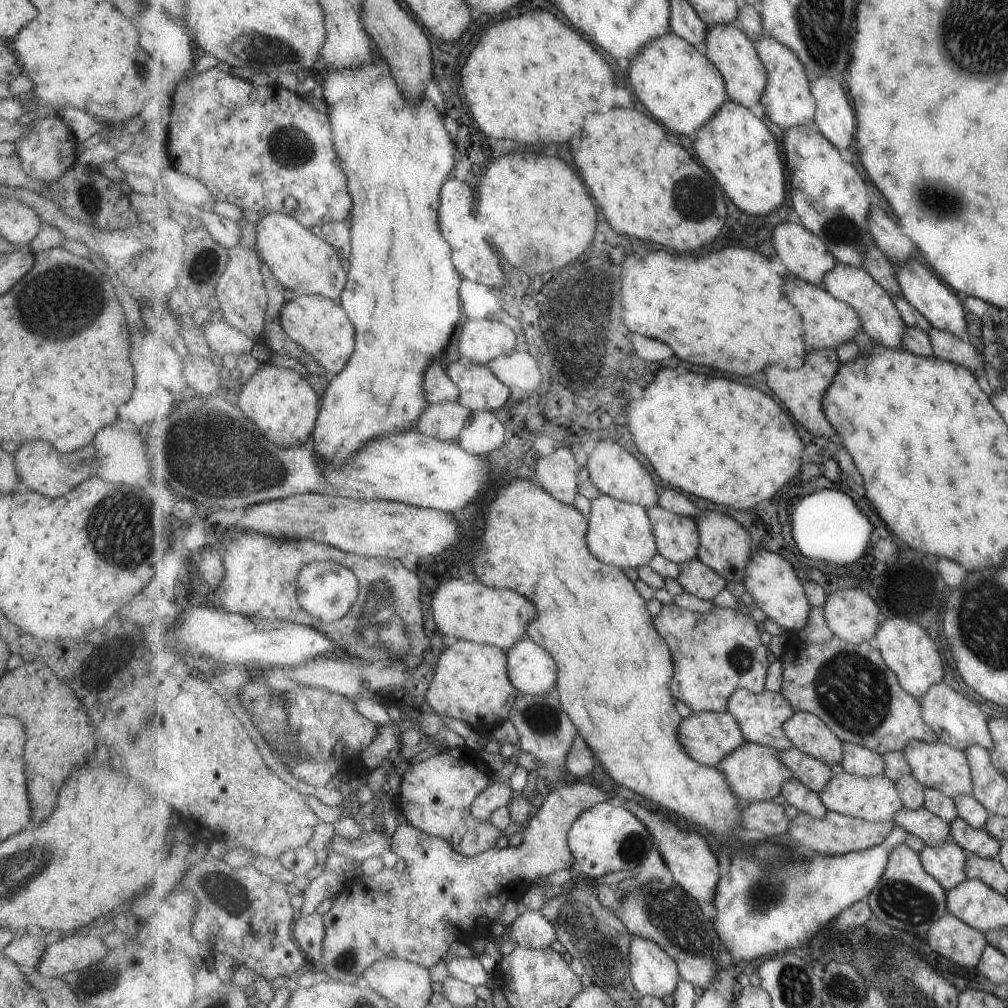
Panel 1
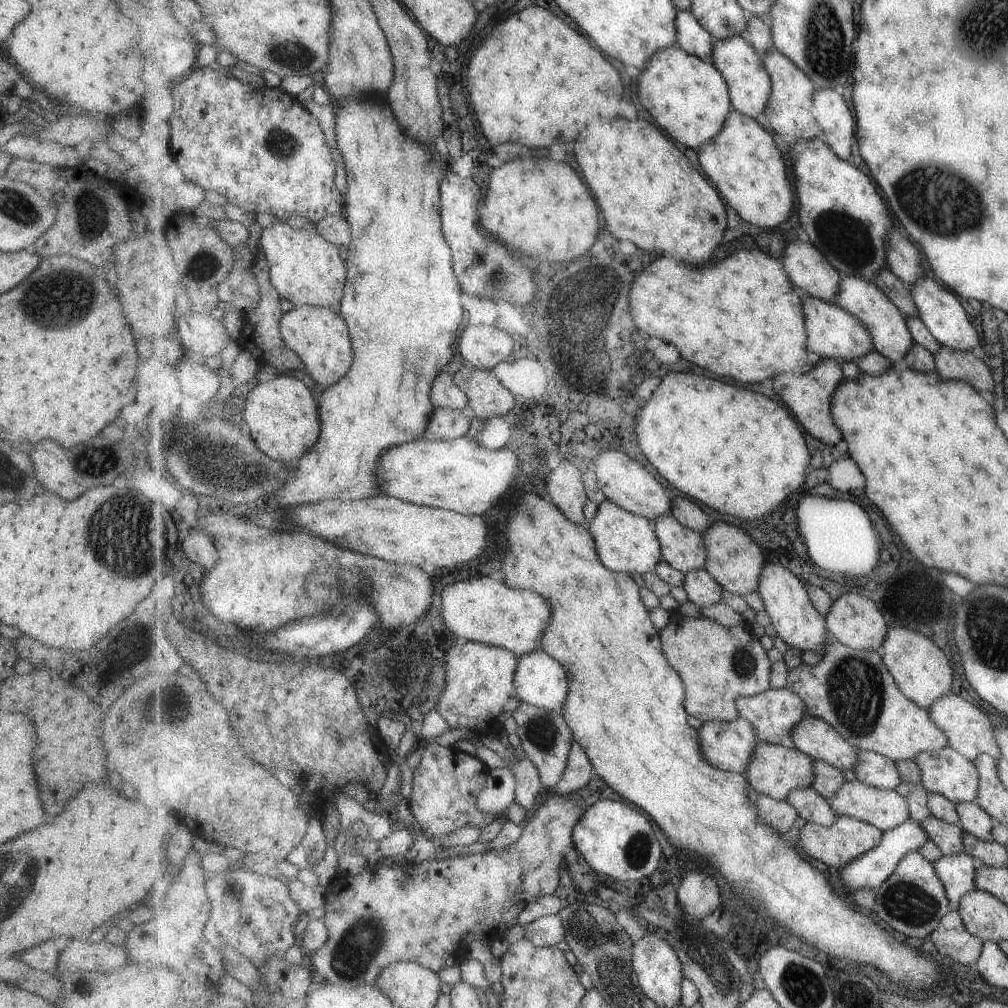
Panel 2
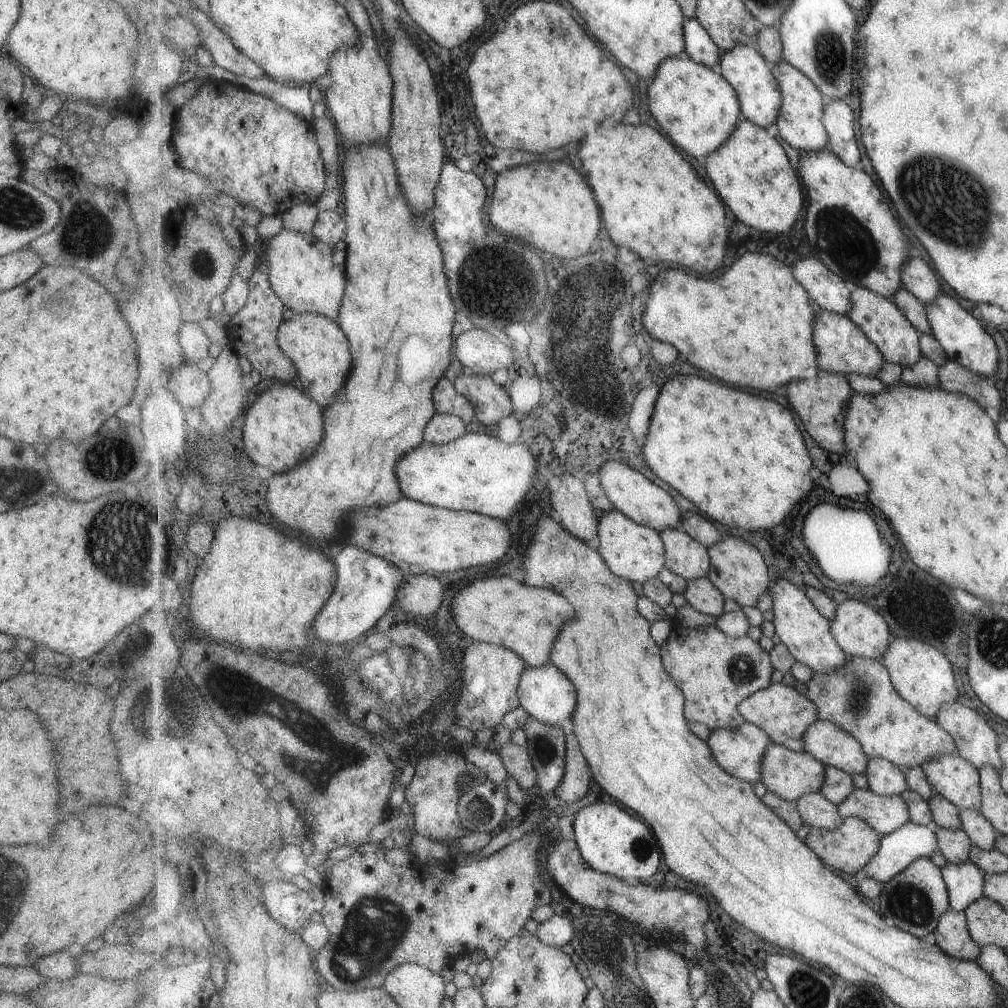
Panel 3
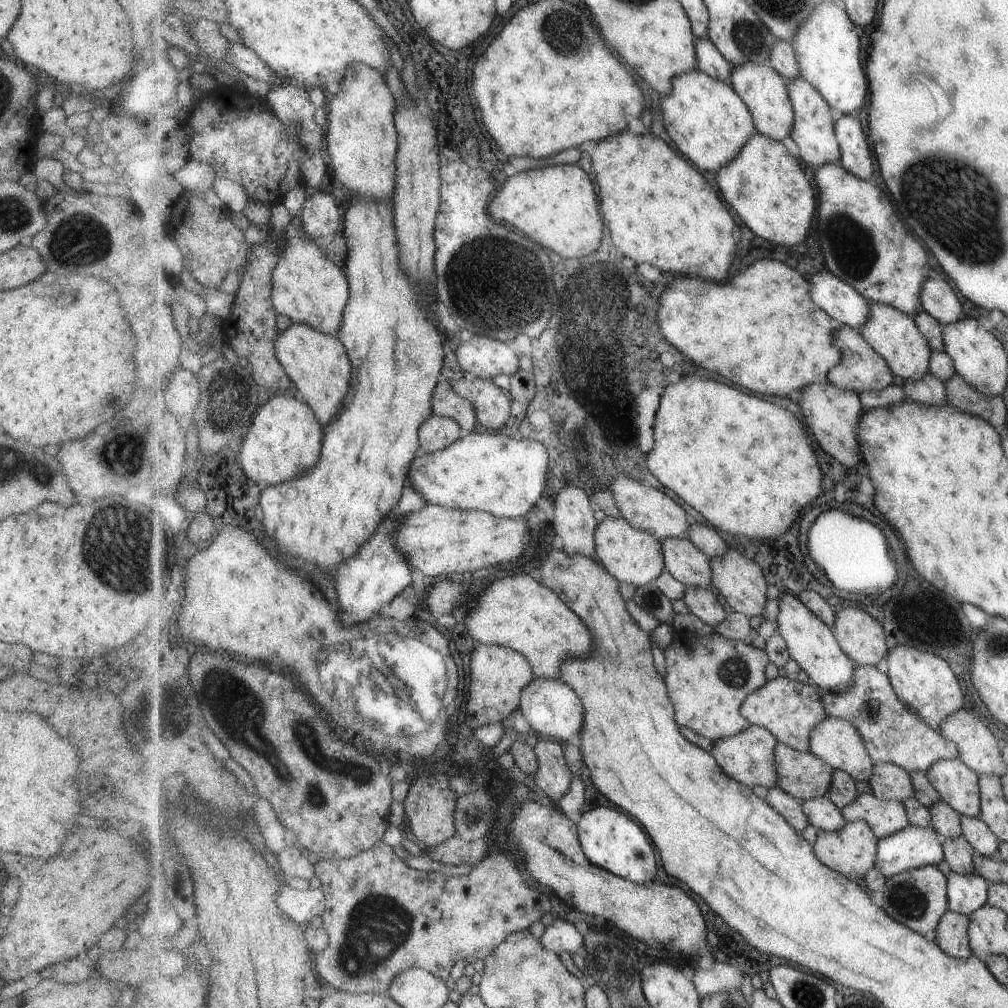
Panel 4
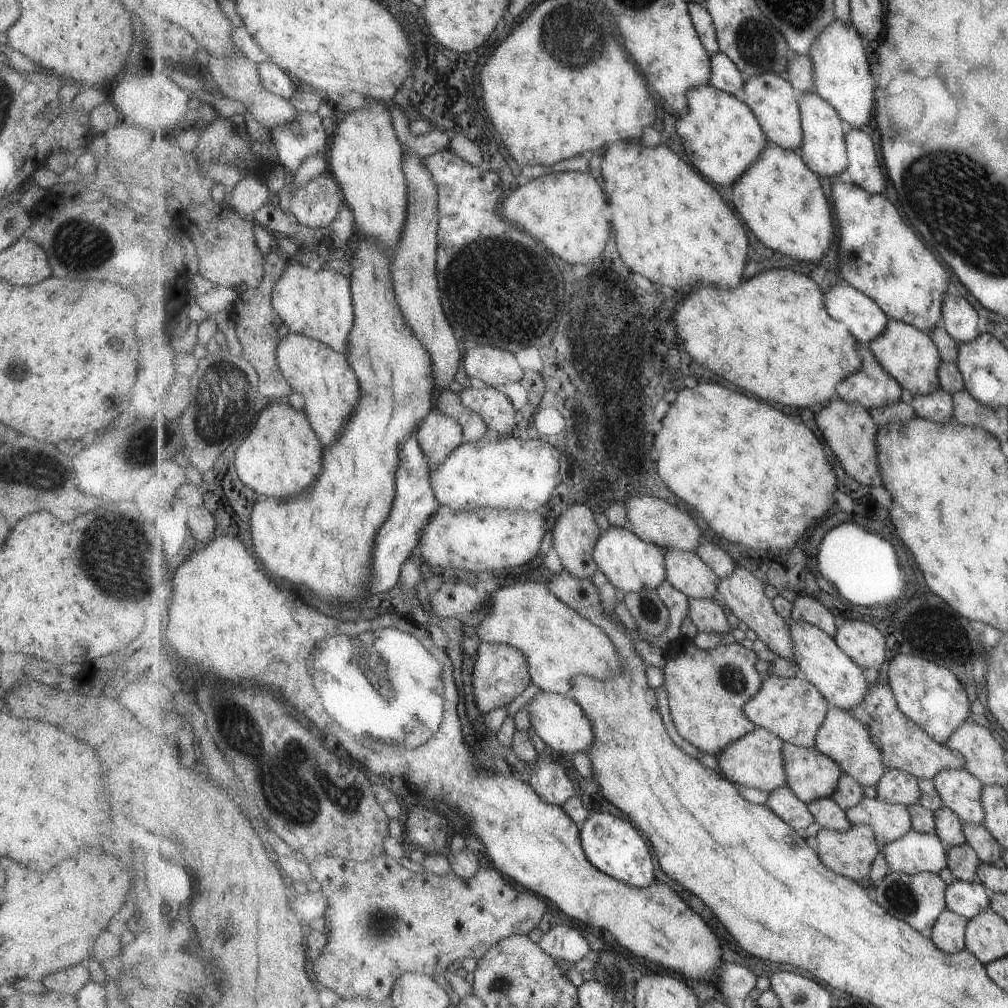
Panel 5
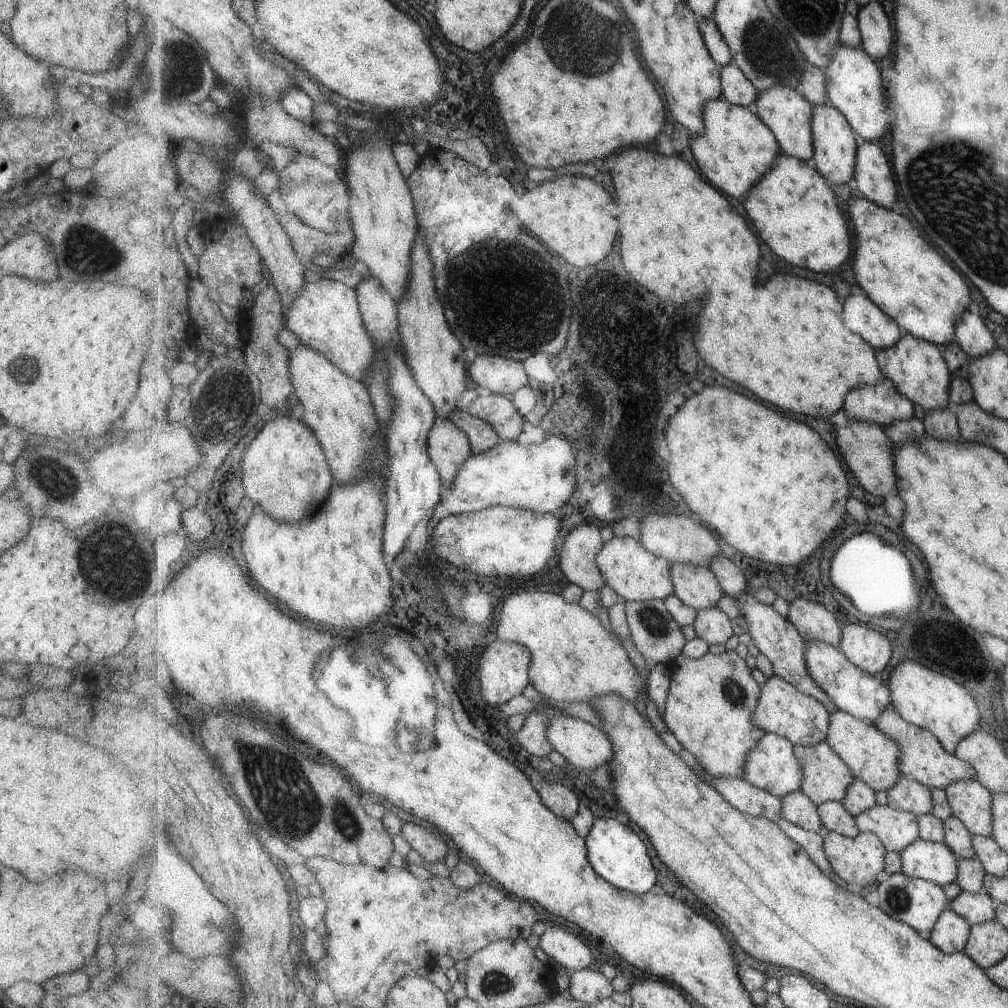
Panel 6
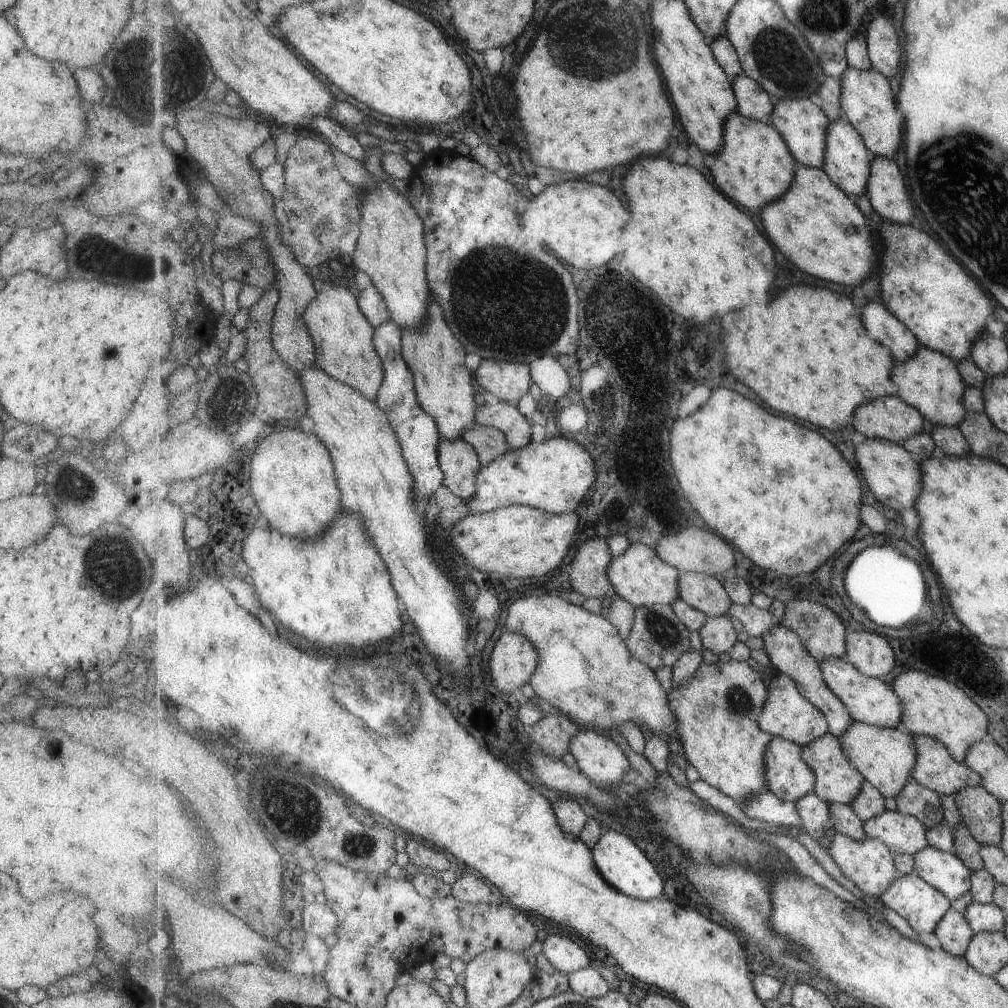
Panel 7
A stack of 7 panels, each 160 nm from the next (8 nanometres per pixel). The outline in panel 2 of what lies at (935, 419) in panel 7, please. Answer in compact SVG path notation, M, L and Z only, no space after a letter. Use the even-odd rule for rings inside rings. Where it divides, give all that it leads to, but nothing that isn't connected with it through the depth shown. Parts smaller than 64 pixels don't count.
M844 275L836 303L866 324L874 337L876 350L881 355L887 357L892 364L901 365L904 363L905 355L915 344L915 340L909 332L909 326L907 326L907 316L873 280L868 281L863 277Z

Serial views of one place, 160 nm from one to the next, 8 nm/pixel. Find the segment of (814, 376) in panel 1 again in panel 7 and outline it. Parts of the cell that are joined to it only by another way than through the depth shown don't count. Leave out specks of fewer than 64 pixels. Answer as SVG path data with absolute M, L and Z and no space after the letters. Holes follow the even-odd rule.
M877 437L863 442L857 450L857 460L861 464L863 474L869 474L869 486L873 494L883 505L893 508L900 514L903 509L916 508L917 497L920 496L923 485L921 461L915 455L905 450L902 444Z

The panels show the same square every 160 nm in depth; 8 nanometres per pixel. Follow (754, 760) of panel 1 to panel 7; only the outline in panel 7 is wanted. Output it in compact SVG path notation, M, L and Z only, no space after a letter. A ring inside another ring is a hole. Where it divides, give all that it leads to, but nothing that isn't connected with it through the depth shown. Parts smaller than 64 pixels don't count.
M829 732L829 734L822 736L820 739L806 744L803 747L802 756L805 762L816 772L817 782L814 790L815 793L828 803L853 804L853 801L860 795L866 778L852 764L852 760L847 756L839 737Z

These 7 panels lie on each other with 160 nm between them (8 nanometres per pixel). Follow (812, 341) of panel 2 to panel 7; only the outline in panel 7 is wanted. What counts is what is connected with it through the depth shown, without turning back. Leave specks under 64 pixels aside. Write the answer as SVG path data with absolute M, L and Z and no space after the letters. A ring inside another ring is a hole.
M887 396L883 400L879 398L869 404L861 404L861 408L857 408L855 412L855 428L865 436L877 436L901 444L909 436L923 432L923 424L925 424L923 419L925 418L921 411L907 404L901 397Z

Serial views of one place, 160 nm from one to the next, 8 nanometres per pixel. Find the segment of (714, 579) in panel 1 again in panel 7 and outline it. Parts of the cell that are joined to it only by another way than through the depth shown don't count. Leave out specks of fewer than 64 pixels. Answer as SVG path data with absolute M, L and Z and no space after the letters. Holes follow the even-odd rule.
M729 614L708 617L699 634L704 648L717 654L728 652L737 642L737 630L733 628Z

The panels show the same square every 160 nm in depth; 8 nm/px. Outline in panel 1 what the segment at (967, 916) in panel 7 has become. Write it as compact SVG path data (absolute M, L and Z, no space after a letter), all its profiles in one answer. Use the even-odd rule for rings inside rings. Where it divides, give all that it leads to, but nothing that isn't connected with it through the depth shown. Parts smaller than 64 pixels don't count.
M953 839L945 841L941 846L926 845L920 857L925 870L940 881L947 891L966 878L964 860L967 853Z

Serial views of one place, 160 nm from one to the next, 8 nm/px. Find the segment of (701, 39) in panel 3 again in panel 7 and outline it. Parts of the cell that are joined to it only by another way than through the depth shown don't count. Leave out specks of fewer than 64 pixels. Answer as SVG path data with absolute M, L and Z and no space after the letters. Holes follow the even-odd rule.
M736 76L733 86L738 100L738 112L749 119L770 122L776 100L752 77Z

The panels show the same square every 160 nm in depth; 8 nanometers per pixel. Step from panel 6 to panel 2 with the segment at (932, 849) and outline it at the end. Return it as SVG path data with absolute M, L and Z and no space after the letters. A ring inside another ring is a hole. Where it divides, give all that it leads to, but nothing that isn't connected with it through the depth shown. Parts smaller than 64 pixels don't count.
M916 820L907 822L884 832L881 844L864 852L860 857L852 860L846 867L839 870L841 880L847 886L847 892L855 892L859 889L873 889L880 887L895 872L901 859L908 853L917 850L929 840L927 831Z

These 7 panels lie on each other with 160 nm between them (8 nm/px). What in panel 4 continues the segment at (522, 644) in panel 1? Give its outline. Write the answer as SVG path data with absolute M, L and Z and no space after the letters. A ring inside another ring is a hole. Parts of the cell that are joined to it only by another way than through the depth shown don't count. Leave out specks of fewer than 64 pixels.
M535 677L522 692L520 709L531 723L533 733L539 737L553 738L565 744L577 741L584 723L584 706L581 697L565 681L553 677Z

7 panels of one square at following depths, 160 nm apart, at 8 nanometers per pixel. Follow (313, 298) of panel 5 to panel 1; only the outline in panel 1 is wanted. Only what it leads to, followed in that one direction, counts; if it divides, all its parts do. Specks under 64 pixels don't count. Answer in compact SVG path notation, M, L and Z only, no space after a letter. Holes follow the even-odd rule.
M281 211L261 216L255 229L255 248L285 288L293 290L296 296L318 294L340 300L347 284L347 272L341 266L338 250L317 231L308 229L295 217Z

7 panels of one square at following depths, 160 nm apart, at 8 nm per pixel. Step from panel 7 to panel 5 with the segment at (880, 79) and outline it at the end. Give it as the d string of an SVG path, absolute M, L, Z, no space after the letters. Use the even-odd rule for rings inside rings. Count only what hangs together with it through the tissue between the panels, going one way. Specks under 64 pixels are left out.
M835 19L818 36L809 54L814 62L816 91L840 112L848 128L866 126L876 109L876 78L861 38L853 24Z

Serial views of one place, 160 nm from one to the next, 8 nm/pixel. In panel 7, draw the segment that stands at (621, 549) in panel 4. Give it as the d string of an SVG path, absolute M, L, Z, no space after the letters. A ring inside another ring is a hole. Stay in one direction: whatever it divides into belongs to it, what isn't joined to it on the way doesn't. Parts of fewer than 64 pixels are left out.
M631 543L624 553L613 557L608 575L616 590L616 596L636 607L671 605L680 598L680 569L667 564L654 548L642 543Z

